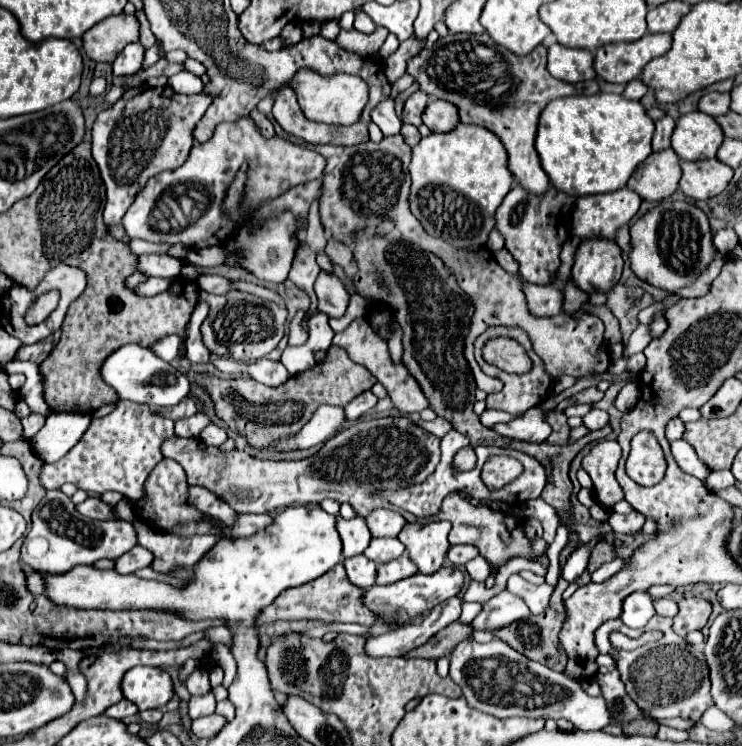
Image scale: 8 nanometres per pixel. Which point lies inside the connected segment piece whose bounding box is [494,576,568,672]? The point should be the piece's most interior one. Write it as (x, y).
(539, 642)

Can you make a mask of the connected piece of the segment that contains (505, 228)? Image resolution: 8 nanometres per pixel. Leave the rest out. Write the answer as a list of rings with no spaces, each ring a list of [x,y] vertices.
[[[514,186],[504,202],[496,210],[496,230],[506,240],[506,250],[520,264],[520,272],[528,282],[550,284],[560,268],[560,250],[568,238],[568,226],[564,218],[564,204],[572,204],[574,198],[550,188],[544,196],[534,196]]]

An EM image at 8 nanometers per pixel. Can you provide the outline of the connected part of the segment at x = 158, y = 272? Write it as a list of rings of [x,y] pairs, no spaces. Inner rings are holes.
[[[144,254],[138,256],[138,270],[142,270],[148,276],[160,276],[160,278],[176,278],[180,274],[182,262],[178,258],[172,258],[168,254]]]

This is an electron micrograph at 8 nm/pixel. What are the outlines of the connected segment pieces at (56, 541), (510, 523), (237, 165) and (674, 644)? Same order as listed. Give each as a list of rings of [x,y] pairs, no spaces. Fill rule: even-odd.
[[[48,490],[32,512],[32,530],[22,544],[22,560],[38,572],[68,572],[78,564],[94,564],[100,558],[116,560],[136,546],[136,530],[127,520],[90,520],[82,516],[62,490]]]
[[[452,492],[450,496],[444,498],[442,502],[442,510],[438,512],[438,516],[428,518],[428,520],[448,520],[452,524],[450,530],[450,544],[472,544],[480,550],[480,556],[486,558],[486,562],[492,568],[492,574],[498,572],[498,568],[502,564],[506,564],[510,558],[514,556],[522,556],[528,558],[532,562],[542,564],[544,568],[548,568],[548,556],[546,552],[542,552],[540,556],[532,556],[532,540],[526,536],[524,532],[524,520],[518,520],[512,514],[506,512],[496,512],[484,506],[472,506],[466,498],[462,498],[458,492]]]
[[[250,118],[222,122],[208,142],[192,148],[188,160],[180,168],[156,174],[148,180],[146,188],[136,196],[132,208],[122,218],[128,236],[146,238],[148,242],[184,244],[192,246],[192,250],[222,244],[222,238],[230,232],[230,218],[222,204],[234,176],[244,164],[246,188],[240,204],[242,212],[254,212],[266,200],[278,198],[292,186],[322,178],[324,174],[324,160],[318,152],[290,144],[278,136],[264,140]]]
[[[654,616],[648,624],[648,628],[658,628],[664,632],[664,636],[648,644],[644,648],[638,648],[634,652],[620,652],[610,646],[608,634],[616,628],[624,628],[624,622],[608,620],[596,630],[596,646],[600,654],[610,654],[616,660],[616,668],[620,672],[620,678],[626,686],[628,696],[648,714],[654,718],[688,718],[698,722],[706,708],[710,708],[712,696],[710,696],[710,678],[708,678],[708,666],[704,660],[704,654],[690,646],[682,636],[678,636],[672,630],[672,618]]]

